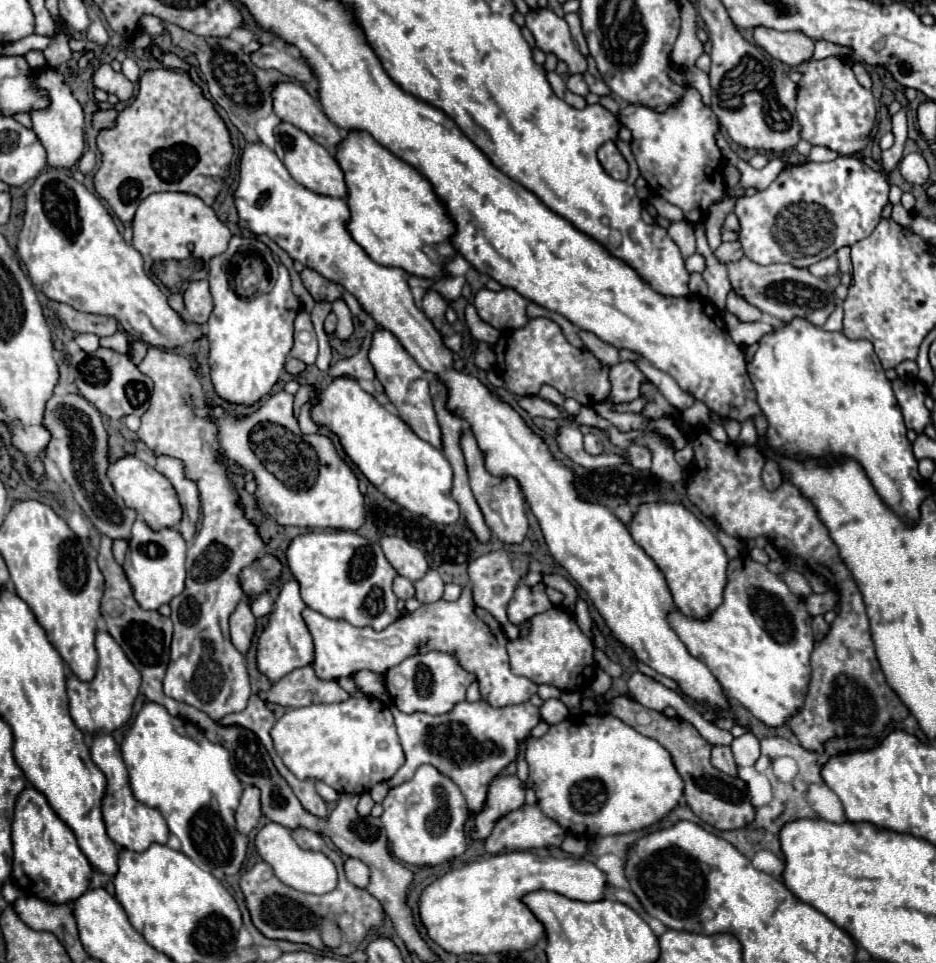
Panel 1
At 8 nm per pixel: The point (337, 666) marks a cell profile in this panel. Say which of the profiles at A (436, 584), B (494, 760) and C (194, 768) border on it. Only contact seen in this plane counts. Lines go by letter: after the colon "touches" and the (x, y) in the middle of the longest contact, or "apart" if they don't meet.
A: touches (432, 602)
B: touches (503, 705)
C: apart

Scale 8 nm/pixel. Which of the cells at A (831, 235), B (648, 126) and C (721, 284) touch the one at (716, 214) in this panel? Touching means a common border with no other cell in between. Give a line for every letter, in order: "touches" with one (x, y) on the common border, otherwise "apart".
A: touches (734, 203)
B: touches (716, 202)
C: touches (706, 238)

